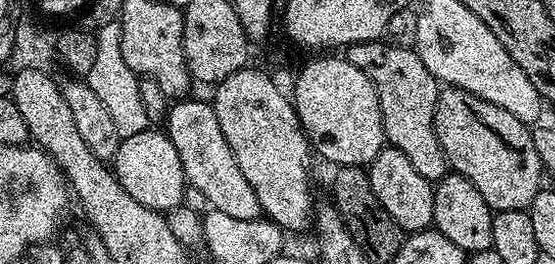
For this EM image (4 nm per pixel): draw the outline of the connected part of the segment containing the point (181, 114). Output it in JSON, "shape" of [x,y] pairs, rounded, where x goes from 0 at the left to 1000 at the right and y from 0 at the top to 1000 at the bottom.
{"shape":[[[333,367],[306,402],[301,439],[301,508],[315,549],[315,580],[323,580],[323,610],[330,610],[330,655],[339,705],[359,716],[371,739],[382,795],[409,807],[409,822],[425,830],[468,830],[474,803],[467,777],[467,746],[459,746],[459,716],[438,670],[431,640],[431,610],[423,610],[423,580],[416,580],[416,549],[402,519],[402,489],[395,489],[395,443],[387,443],[382,386],[350,367]]]}

